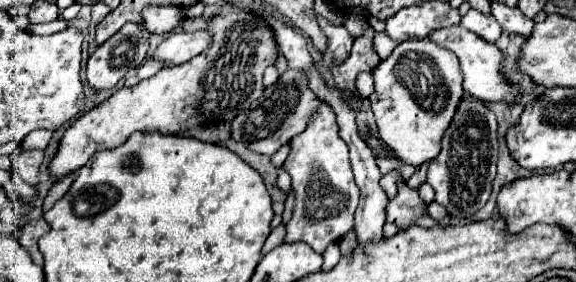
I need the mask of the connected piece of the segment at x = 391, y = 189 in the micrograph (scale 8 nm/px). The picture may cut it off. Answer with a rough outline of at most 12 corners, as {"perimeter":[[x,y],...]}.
{"perimeter":[[397,169],[381,177],[379,185],[387,199],[397,195],[397,187],[403,181]]}

